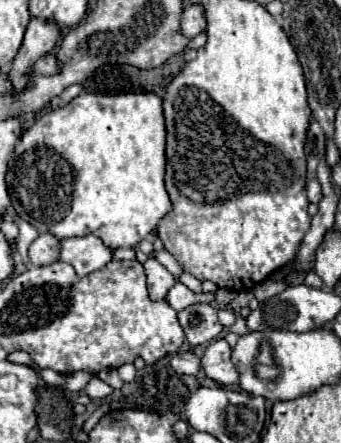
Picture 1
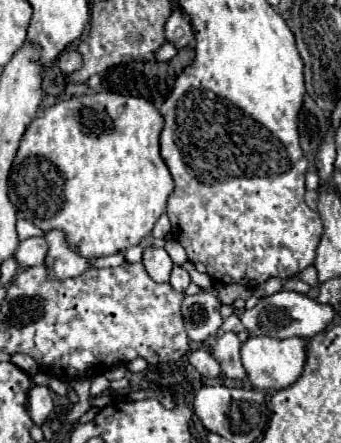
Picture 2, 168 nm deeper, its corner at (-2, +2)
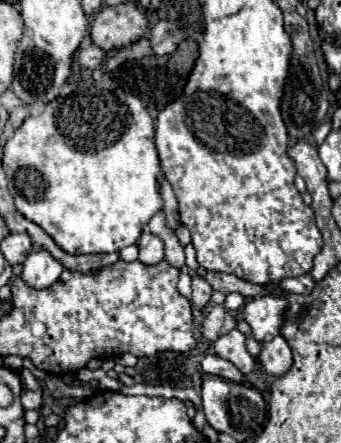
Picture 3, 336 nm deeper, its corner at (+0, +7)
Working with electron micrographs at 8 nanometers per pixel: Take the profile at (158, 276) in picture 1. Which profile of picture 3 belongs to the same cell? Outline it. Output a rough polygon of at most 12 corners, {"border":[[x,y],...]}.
{"border":[[148,229],[138,239],[140,261],[156,265],[164,259],[162,239]]}

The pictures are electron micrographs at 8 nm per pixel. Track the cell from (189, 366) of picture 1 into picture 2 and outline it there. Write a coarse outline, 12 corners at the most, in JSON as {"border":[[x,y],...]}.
{"border":[[208,350],[190,354],[190,364],[204,378],[220,378],[222,368]]}

